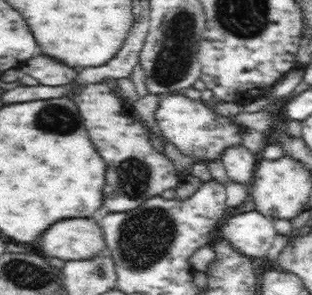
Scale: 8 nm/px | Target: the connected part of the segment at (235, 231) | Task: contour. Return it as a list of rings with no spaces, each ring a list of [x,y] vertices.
[[[256,209],[234,214],[218,227],[218,234],[244,256],[266,256],[277,233],[272,220]]]

